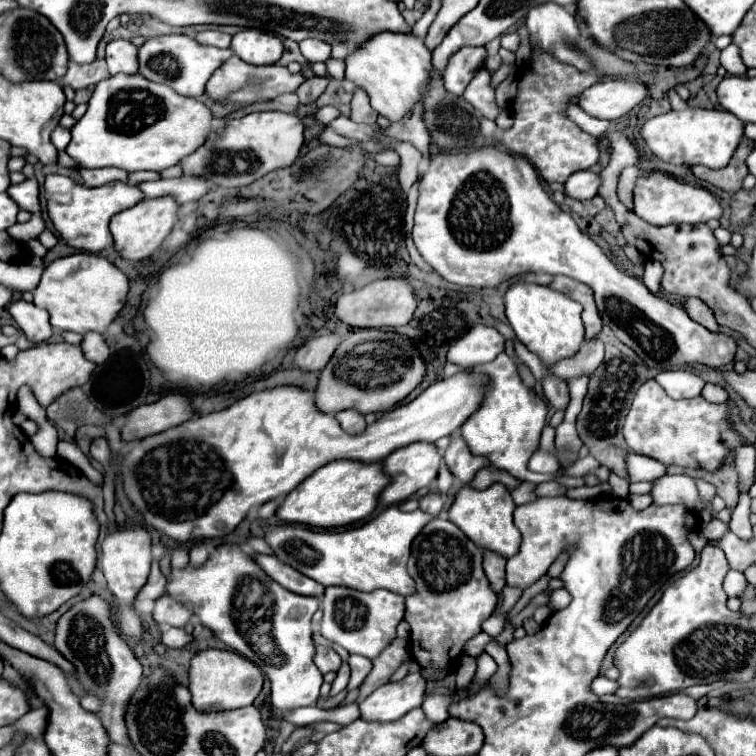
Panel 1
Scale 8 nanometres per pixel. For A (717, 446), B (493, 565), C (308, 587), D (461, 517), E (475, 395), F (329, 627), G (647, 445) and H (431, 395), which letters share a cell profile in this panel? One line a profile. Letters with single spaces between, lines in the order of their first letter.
A G
B
C
D
E H
F

